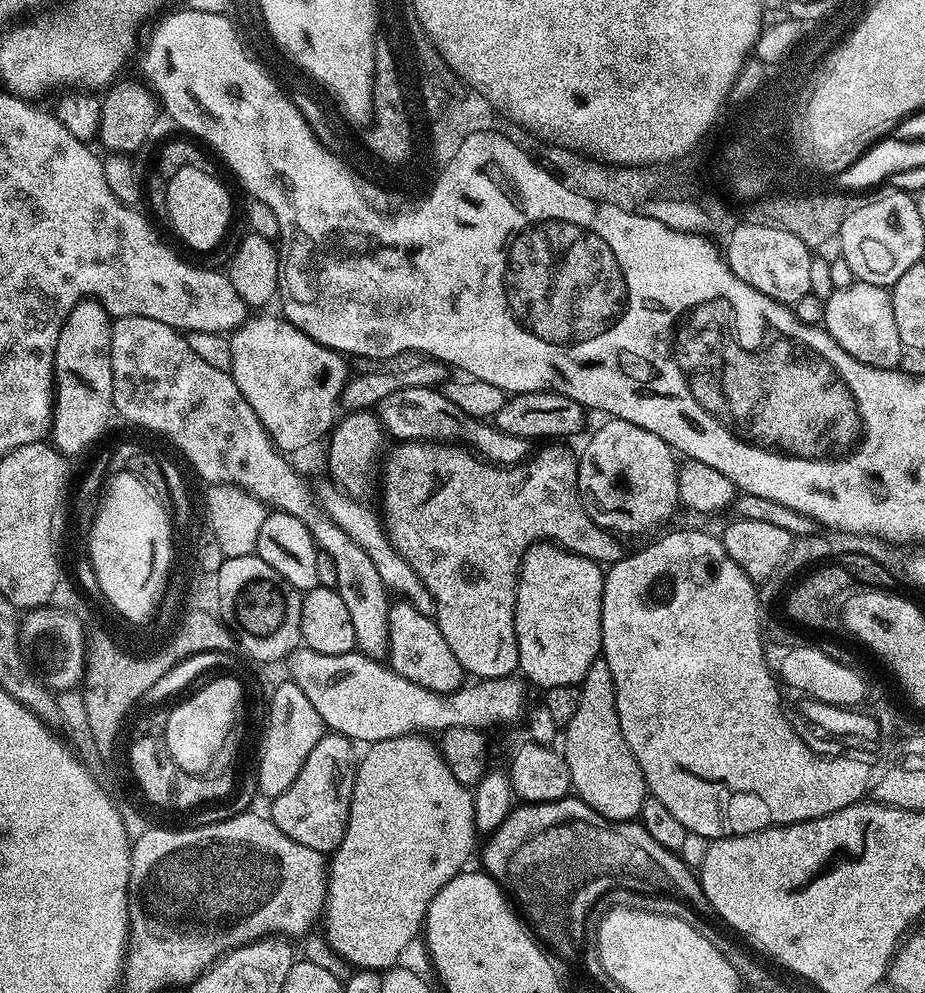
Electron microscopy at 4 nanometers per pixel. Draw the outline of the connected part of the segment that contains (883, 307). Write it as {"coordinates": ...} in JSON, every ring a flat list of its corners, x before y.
{"coordinates":[[853,282,850,287,835,289,825,300,823,327,848,354,875,368,896,368,904,355,890,293,872,283]]}

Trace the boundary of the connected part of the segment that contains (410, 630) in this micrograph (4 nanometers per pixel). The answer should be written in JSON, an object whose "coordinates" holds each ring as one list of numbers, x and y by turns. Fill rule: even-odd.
{"coordinates":[[396,602,388,609,388,654,387,663,392,671,402,678,425,688,427,692,456,692,466,683,464,668,454,658,446,638,438,630,435,619,414,610,414,606]]}

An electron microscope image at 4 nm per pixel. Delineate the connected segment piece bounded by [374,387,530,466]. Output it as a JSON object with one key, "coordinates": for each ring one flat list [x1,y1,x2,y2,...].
{"coordinates":[[435,387,397,390,382,398,374,411,380,417,381,429,396,442,467,442,481,457,501,466,521,463,529,455,529,441,506,434,483,419,472,419]]}

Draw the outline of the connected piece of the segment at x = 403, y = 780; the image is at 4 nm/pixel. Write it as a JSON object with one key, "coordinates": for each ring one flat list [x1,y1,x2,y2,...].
{"coordinates":[[407,734,405,736,395,736,394,738,386,738,385,740,379,740,377,744,367,745,363,749,362,755,359,757,358,763,356,765,356,777,354,778,354,790,352,791,352,797,350,798,350,810,348,811,348,825,346,826,346,834,342,838,342,842,338,845,335,850,334,855,330,860,330,871,328,874,328,899,326,901,326,909,322,917,322,929,328,935,328,944,337,952,340,956,345,956,353,965,353,969,359,970,362,968,374,968,377,970,387,970,393,966,399,965,401,963,400,955,408,948,408,943,415,938,416,935,421,935,422,929,426,924,426,917,428,914,428,907,430,902,438,894,438,890,442,890,442,886,446,886,446,882,450,882,456,876,459,876,461,872,465,871,468,859,472,856,472,851,476,848,476,840,478,841,478,833,476,830,476,823,474,822,474,802,472,801,472,792,470,791,469,785,458,782,458,778,454,778,454,774,450,770,450,766,444,760,443,753,440,752,437,741,435,739,429,738,424,734]]}

